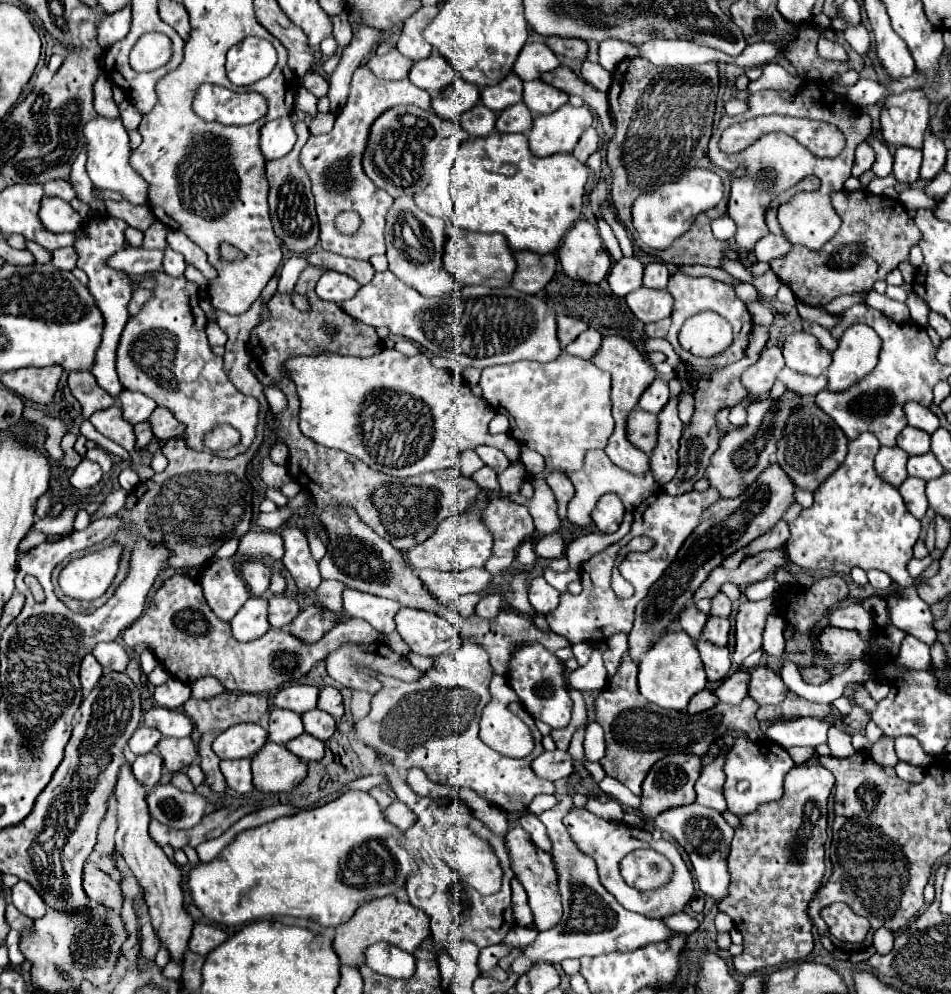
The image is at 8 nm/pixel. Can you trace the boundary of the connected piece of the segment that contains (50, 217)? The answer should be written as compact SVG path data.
M59 197L41 199L39 219L41 219L43 227L51 233L69 233L69 231L75 231L81 227L79 213L75 213L73 207Z

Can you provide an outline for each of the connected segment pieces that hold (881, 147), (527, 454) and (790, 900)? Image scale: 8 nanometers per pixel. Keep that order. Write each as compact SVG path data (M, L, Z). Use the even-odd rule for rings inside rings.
M873 131L865 137L865 141L867 141L867 143L873 147L873 151L875 151L875 163L873 163L873 171L875 171L875 175L877 175L877 177L891 175L893 155L891 155L891 151L889 151L887 143L879 141L879 139L875 137L875 133L873 133Z
M525 445L520 446L520 461L524 464L528 474L533 476L545 469L544 458Z
M799 765L793 767L785 777L785 791L779 801L769 801L759 805L755 813L739 817L739 827L735 827L735 837L731 841L729 869L731 869L731 889L729 897L719 901L717 909L727 913L737 931L743 935L743 953L733 957L733 971L749 975L753 971L775 967L791 961L803 961L814 948L812 922L807 915L809 901L823 881L825 871L825 841L827 841L827 801L833 789L835 777L823 765ZM809 801L809 819L805 817L805 803Z

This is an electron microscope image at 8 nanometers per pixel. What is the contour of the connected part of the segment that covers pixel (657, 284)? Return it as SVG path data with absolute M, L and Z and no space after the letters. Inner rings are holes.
M655 261L645 267L643 285L647 289L667 289L667 281L669 281L669 271L667 271L665 263Z

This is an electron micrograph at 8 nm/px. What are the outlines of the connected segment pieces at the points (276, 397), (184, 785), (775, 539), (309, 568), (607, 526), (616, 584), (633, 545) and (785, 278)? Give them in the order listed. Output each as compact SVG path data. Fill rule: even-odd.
M265 385L263 393L265 393L265 399L267 399L269 407L271 407L271 413L281 413L285 409L285 395L279 389Z
M177 771L177 773L173 773L173 775L171 775L171 783L173 783L175 787L183 789L183 791L189 791L189 793L193 793L193 791L195 791L195 787L191 785L189 777L187 777L183 771Z
M779 521L779 523L777 523L769 533L757 537L755 541L751 541L751 545L747 545L745 549L741 549L739 553L733 553L731 557L727 557L725 563L737 567L745 557L757 555L759 551L765 551L765 549L775 549L775 547L783 545L787 539L789 539L789 527L787 527L785 521Z
M283 527L281 537L285 541L283 565L289 569L297 587L305 593L313 593L321 583L317 561L309 553L307 535L297 527Z
M615 495L601 497L597 507L593 509L593 523L601 533L615 533L623 521L623 503Z
M615 565L615 569L613 569L611 587L613 587L613 591L615 591L619 597L631 597L631 595L633 595L633 585L621 577L619 565Z
M635 537L631 539L625 547L623 547L623 553L629 553L629 551L649 551L653 547L653 539L649 537Z
M843 189L831 193L831 205L843 223L837 235L827 241L827 245L811 255L803 245L795 245L791 253L769 263L777 277L793 291L793 295L801 303L813 307L823 307L831 299L845 293L871 291L875 281L885 279L891 269L895 269L901 261L907 261L909 247L917 245L921 237L915 221L907 215L897 199L883 195L877 197L869 191ZM889 243L897 243L897 253Z

